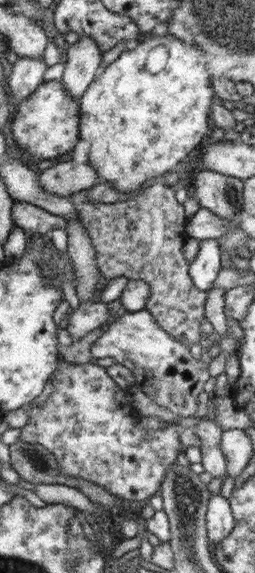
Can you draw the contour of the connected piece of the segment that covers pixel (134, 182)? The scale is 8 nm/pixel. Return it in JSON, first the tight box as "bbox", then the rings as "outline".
{"bbox":[79,30,214,195],"outline":[[[156,30],[149,34],[143,35],[140,41],[132,48],[124,50],[116,56],[116,59],[107,66],[102,67],[96,79],[87,86],[84,93],[79,97],[80,114],[80,139],[90,142],[87,162],[94,168],[98,181],[101,183],[109,182],[119,192],[126,195],[136,195],[146,187],[146,183],[154,183],[154,179],[162,176],[164,171],[172,171],[178,165],[178,161],[182,161],[182,157],[186,157],[194,147],[200,145],[200,141],[206,137],[208,133],[208,109],[211,109],[212,97],[214,92],[208,81],[208,71],[204,69],[204,54],[207,53],[203,47],[196,47],[196,44],[172,37],[160,30]]]}

